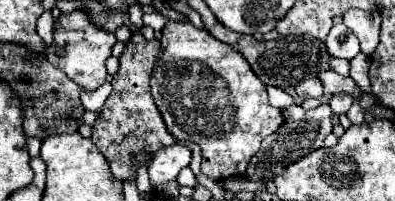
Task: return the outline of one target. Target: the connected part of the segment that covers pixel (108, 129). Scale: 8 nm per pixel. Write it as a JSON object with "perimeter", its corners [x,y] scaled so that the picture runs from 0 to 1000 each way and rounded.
{"perimeter":[[[342,169],[332,179],[332,199],[322,209],[316,229],[316,259],[306,269],[306,328],[301,328],[301,358],[291,368],[286,388],[286,458],[281,478],[271,488],[261,547],[256,547],[256,587],[241,607],[235,627],[235,706],[246,716],[246,736],[256,746],[256,766],[271,786],[276,806],[276,836],[286,856],[286,876],[296,896],[342,896],[342,866],[347,866],[347,816],[357,806],[357,786],[367,786],[367,736],[377,736],[372,766],[382,766],[382,746],[397,746],[408,726],[433,726],[443,716],[438,677],[423,657],[418,637],[418,607],[408,607],[408,577],[403,577],[403,547],[382,488],[382,448],[377,448],[377,388],[382,388],[382,348],[392,328],[392,289],[403,269],[403,199],[367,199],[362,169]]]}

